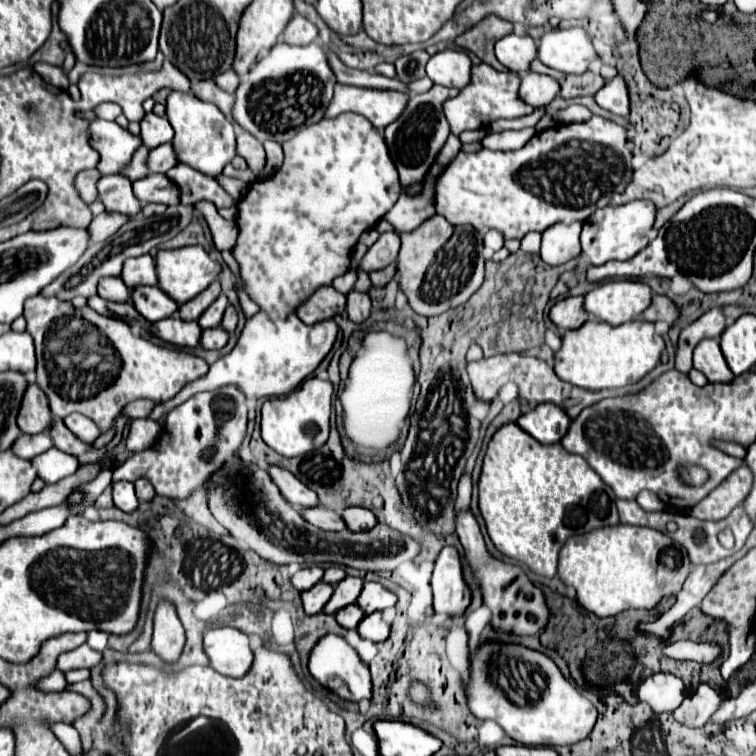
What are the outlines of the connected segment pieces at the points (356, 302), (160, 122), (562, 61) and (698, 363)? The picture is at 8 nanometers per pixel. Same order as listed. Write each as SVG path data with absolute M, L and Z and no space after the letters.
M351 290L347 294L347 314L353 322L363 322L367 320L371 312L371 298L367 292L359 292L359 290Z
M153 112L145 114L141 120L141 140L149 148L157 148L165 142L173 140L173 128L165 116L157 116Z
M583 28L549 30L541 36L537 44L539 60L565 74L583 74L595 60L597 52L587 40Z
M705 338L697 344L693 352L693 368L701 370L709 378L709 382L729 382L731 378L735 378L729 372L717 338Z

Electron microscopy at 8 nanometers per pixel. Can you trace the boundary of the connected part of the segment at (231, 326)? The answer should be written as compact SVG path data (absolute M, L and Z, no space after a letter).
M229 304L227 306L227 310L225 310L225 316L223 316L223 322L221 322L221 326L227 330L227 332L235 332L235 328L237 328L237 322L239 322L239 316L237 316L237 310Z

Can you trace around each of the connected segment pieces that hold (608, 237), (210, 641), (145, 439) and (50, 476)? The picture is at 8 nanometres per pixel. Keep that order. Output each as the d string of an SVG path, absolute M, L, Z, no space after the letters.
M633 200L621 206L599 208L583 222L583 232L581 232L583 254L589 256L593 266L601 266L609 260L631 260L631 256L635 256L649 244L645 234L651 230L653 220L655 220L655 206L645 200L637 202Z
M229 626L203 632L203 650L213 670L233 678L245 676L253 662L249 636Z
M149 418L133 420L131 430L127 434L127 440L125 440L125 446L133 454L143 452L143 450L147 450L147 448L151 448L155 444L159 434L161 434L161 426L157 422L149 420Z
M49 448L47 452L35 456L31 466L37 472L37 478L41 478L45 484L57 484L59 480L73 476L79 468L79 462L75 462L75 456L69 456L57 448Z

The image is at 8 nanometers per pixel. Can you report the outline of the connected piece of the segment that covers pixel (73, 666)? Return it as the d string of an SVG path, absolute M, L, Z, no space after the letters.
M83 644L71 652L61 654L57 658L55 668L61 672L69 672L69 670L77 670L77 668L93 668L95 664L99 664L99 660L101 660L101 652L95 652L87 644Z

